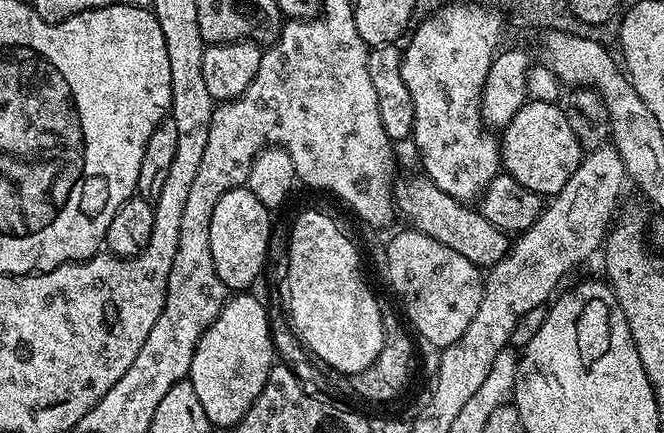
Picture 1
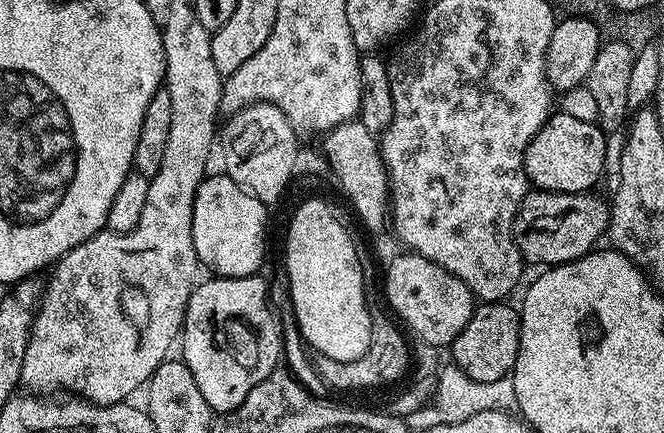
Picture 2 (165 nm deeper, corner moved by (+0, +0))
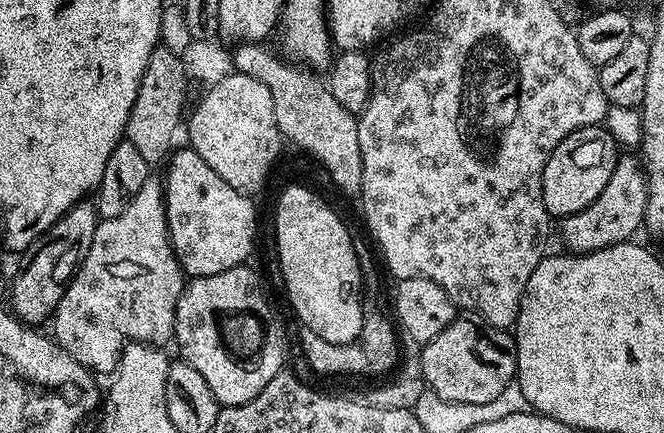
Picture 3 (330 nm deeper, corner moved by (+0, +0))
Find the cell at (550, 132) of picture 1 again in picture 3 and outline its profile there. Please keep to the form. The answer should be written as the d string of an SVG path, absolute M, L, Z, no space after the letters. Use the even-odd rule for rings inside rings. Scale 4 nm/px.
M603 126L579 128L566 134L566 138L554 146L542 174L542 198L549 217L563 218L586 210L586 206L606 190L606 182L610 182L614 174L617 159L616 139Z

